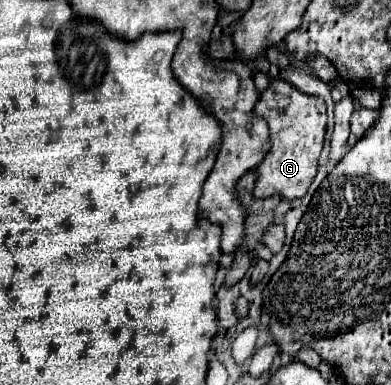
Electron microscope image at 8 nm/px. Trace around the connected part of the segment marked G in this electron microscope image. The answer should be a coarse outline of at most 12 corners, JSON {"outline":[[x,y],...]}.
{"outline":[[272,80],[254,114],[270,128],[254,196],[292,202],[312,184],[326,106]]}

